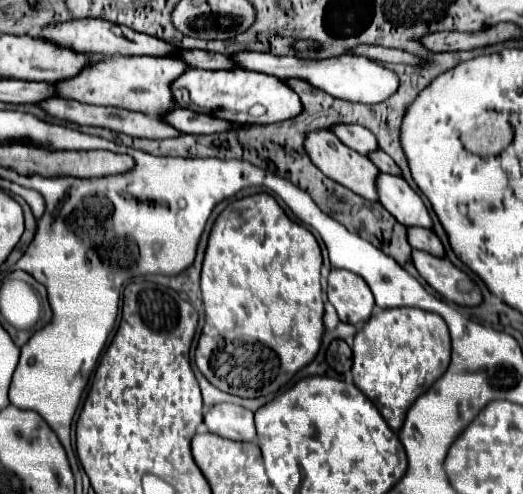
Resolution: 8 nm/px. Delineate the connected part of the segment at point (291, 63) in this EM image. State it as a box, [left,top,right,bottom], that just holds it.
[233,51,399,105]

